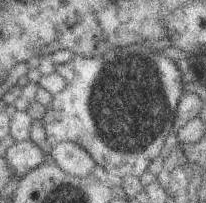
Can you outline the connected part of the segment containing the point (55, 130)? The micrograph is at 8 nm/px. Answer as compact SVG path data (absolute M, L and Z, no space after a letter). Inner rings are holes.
M148 42L130 44L129 46L122 46L105 51L101 56L91 58L73 54L64 63L55 64L54 72L64 79L65 86L62 91L52 96L51 103L48 104L48 107L39 119L45 131L46 143L54 147L60 142L72 142L78 147L84 148L84 151L92 156L95 165L99 165L108 173L110 180L117 182L125 175L140 176L147 169L148 163L160 155L159 153L160 149L162 149L162 145L164 145L164 139L172 132L175 105L177 104L178 98L184 93L182 90L182 83L180 83L180 71L176 68L175 63L168 57L164 57L163 55L160 56L158 51L151 50L149 47L150 43Z

